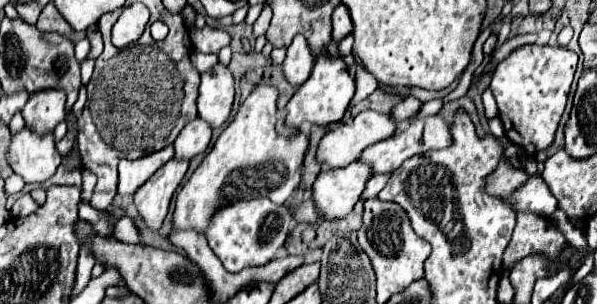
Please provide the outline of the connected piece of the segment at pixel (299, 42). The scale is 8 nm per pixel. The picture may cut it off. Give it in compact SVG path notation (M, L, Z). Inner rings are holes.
M295 36L291 46L287 48L287 58L283 62L283 74L289 80L289 84L301 86L309 78L313 70L313 62L315 56L311 54L307 40L303 36Z

